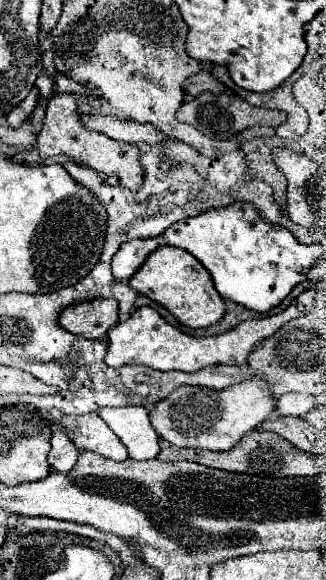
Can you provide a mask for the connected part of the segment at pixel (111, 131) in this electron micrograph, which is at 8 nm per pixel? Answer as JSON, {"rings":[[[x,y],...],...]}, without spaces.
{"rings":[[[85,115],[85,123],[89,123],[89,129],[93,131],[101,131],[111,139],[127,141],[127,143],[143,141],[143,143],[155,145],[169,139],[163,131],[159,131],[151,123],[137,123],[137,121],[125,121],[119,117],[103,117],[103,115]]]}

